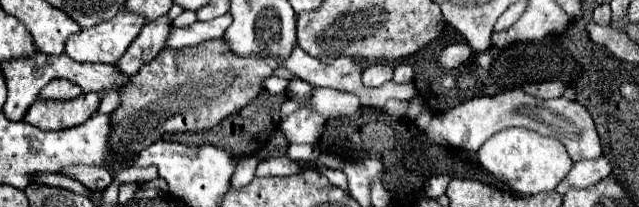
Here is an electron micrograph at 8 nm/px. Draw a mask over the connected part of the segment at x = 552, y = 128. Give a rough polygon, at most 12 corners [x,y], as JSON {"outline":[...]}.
{"outline":[[520,89],[472,97],[428,125],[428,141],[478,151],[524,127],[556,137],[572,161],[602,153],[578,101]]}

